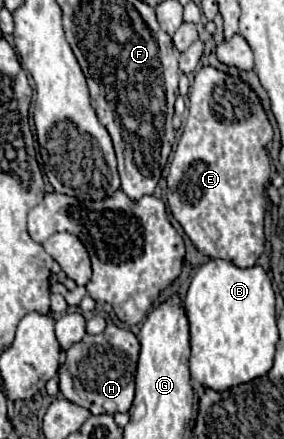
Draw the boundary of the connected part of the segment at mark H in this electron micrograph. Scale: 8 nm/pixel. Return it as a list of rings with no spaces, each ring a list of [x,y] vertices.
[[[115,324],[107,326],[105,332],[85,338],[67,350],[67,360],[59,368],[59,392],[63,398],[77,406],[87,408],[91,414],[115,414],[127,412],[133,404],[135,394],[135,370],[139,360],[139,340],[137,336]]]

